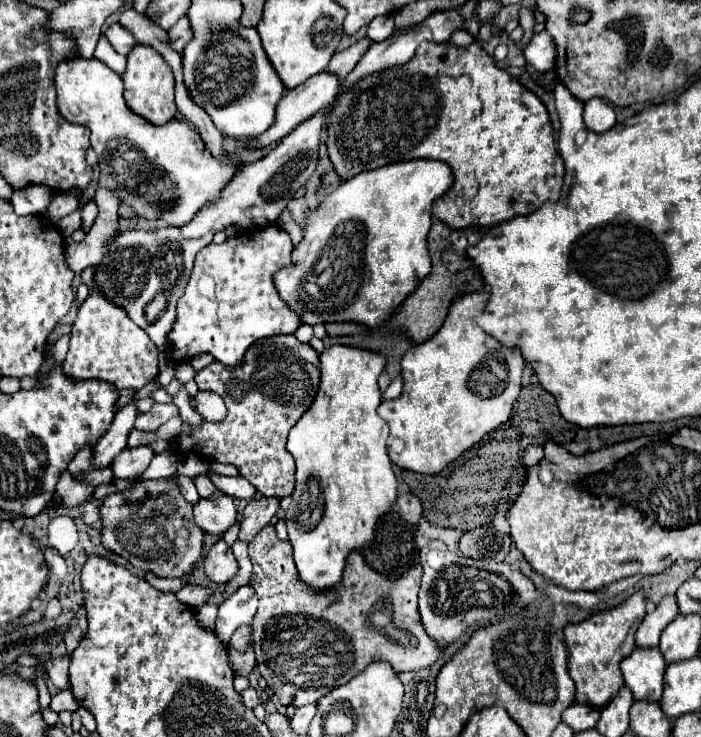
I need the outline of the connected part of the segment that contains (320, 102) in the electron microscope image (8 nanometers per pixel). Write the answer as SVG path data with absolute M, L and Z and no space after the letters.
M321 71L309 79L309 83L303 83L301 87L291 89L281 99L281 105L277 107L277 119L265 135L259 135L257 139L249 139L249 147L265 147L271 143L277 143L277 139L283 139L297 123L303 123L309 119L309 115L315 115L319 109L329 107L333 103L335 93L339 91L339 75L331 71Z

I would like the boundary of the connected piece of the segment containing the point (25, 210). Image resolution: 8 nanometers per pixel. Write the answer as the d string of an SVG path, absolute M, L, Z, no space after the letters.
M27 185L23 189L13 189L11 205L17 215L43 215L49 201L53 199L53 191L41 185Z

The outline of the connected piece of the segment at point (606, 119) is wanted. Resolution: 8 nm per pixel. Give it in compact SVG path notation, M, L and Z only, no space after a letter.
M591 99L585 103L583 121L585 121L585 127L595 133L605 133L617 123L615 111L609 105L605 105L601 99Z

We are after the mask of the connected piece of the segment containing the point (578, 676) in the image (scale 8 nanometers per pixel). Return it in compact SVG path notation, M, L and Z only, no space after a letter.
M635 593L615 609L601 611L597 615L591 615L587 621L579 625L565 627L565 645L569 651L567 673L577 685L575 703L601 709L617 695L617 691L623 687L619 663L625 657L629 657L631 651L635 649L633 637L645 613L647 611L645 611L643 593Z

